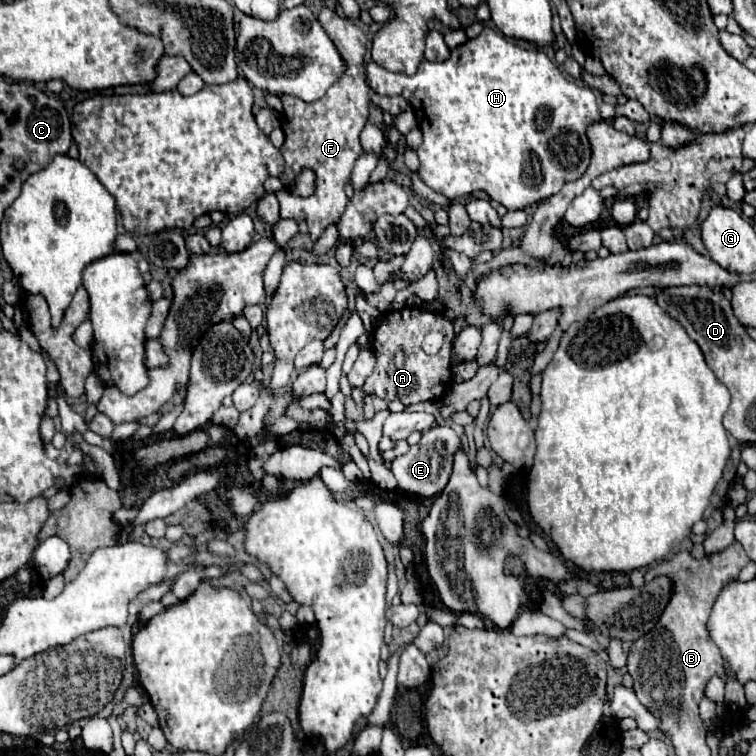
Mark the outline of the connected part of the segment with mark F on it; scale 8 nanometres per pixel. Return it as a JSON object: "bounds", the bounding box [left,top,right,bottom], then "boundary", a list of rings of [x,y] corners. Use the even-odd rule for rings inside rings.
{"bounds":[277,9,409,241],"boundary":[[[321,9],[318,20],[327,35],[331,35],[331,41],[335,47],[339,47],[339,55],[343,55],[343,61],[347,63],[347,71],[327,89],[327,95],[313,103],[305,103],[291,95],[281,95],[283,111],[281,111],[281,129],[285,133],[285,143],[281,145],[281,155],[285,159],[285,169],[279,179],[287,183],[283,191],[277,191],[277,199],[281,203],[281,217],[283,219],[295,219],[295,221],[307,221],[309,235],[313,241],[321,237],[321,233],[333,225],[345,205],[347,195],[343,191],[343,185],[349,183],[349,175],[353,169],[355,159],[361,155],[359,145],[359,133],[363,131],[367,119],[369,119],[369,105],[377,105],[383,111],[389,111],[391,115],[397,115],[405,109],[409,109],[409,103],[403,97],[383,97],[377,95],[365,79],[363,71],[363,57],[365,57],[365,45],[367,39],[357,39],[359,29],[355,23],[351,23],[345,17],[339,17],[333,9]],[[303,169],[313,169],[317,175],[315,191],[309,197],[293,195],[291,187]]]}

